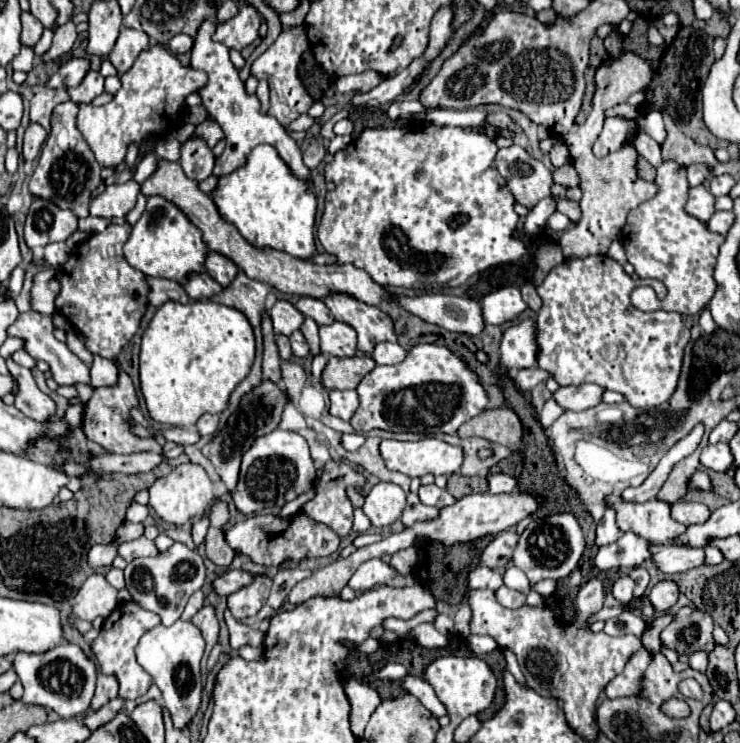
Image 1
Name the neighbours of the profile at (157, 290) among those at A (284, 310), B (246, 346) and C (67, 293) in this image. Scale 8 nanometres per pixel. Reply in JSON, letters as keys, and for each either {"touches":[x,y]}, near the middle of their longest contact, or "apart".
{"A":"apart","B":{"touches":[175,301]},"C":{"touches":[149,289]}}

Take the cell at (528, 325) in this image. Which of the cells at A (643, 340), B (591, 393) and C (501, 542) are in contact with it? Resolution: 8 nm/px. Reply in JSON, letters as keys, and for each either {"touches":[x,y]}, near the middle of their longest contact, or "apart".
{"A":{"touches":[535,341]},"B":"apart","C":"apart"}

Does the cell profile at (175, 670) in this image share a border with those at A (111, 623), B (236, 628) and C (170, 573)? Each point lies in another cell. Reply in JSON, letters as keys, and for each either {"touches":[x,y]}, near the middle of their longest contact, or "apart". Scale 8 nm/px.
{"A":{"touches":[136,657]},"B":"apart","C":{"touches":[171,624]}}

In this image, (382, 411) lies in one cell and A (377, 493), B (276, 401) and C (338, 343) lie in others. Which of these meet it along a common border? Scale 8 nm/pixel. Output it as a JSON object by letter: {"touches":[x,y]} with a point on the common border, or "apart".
{"A":"apart","B":"apart","C":"apart"}

